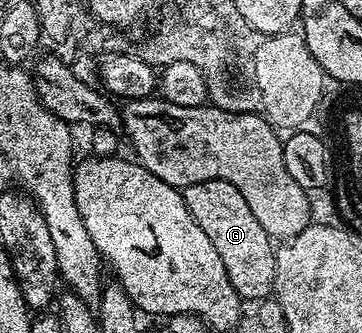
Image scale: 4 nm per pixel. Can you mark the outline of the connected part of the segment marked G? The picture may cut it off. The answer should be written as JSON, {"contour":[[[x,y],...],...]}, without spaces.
{"contour":[[[206,181],[193,183],[182,190],[185,207],[189,207],[189,215],[205,231],[209,243],[217,255],[221,255],[221,263],[225,263],[225,275],[229,275],[229,283],[233,283],[233,291],[244,302],[266,302],[275,292],[275,255],[276,246],[273,238],[267,234],[265,227],[257,223],[249,203],[245,203],[245,195],[233,187],[233,183],[224,181]]]}

